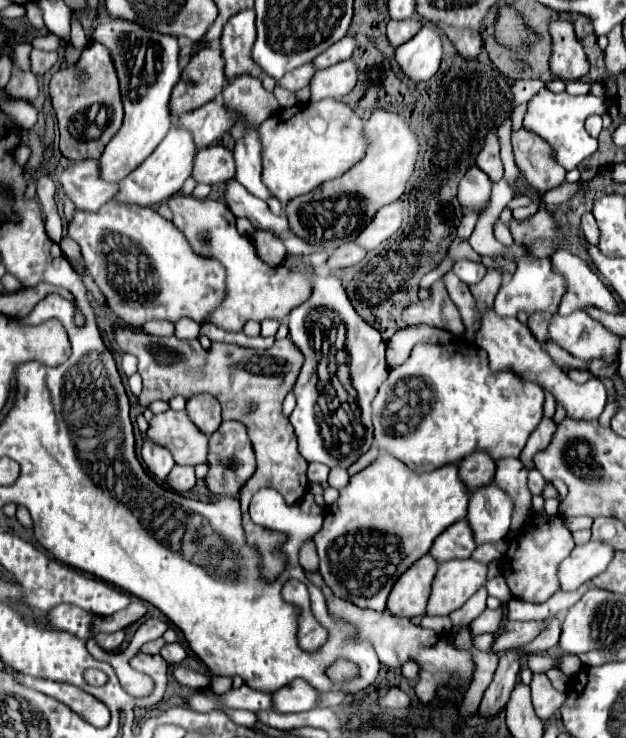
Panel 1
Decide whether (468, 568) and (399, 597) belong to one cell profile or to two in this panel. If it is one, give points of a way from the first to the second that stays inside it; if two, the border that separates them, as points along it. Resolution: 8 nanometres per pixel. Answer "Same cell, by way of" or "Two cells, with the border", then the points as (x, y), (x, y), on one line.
Two cells, with the border (425, 615), (427, 605), (429, 604), (430, 594), (432, 593), (432, 584), (434, 578), (436, 577), (438, 563)

